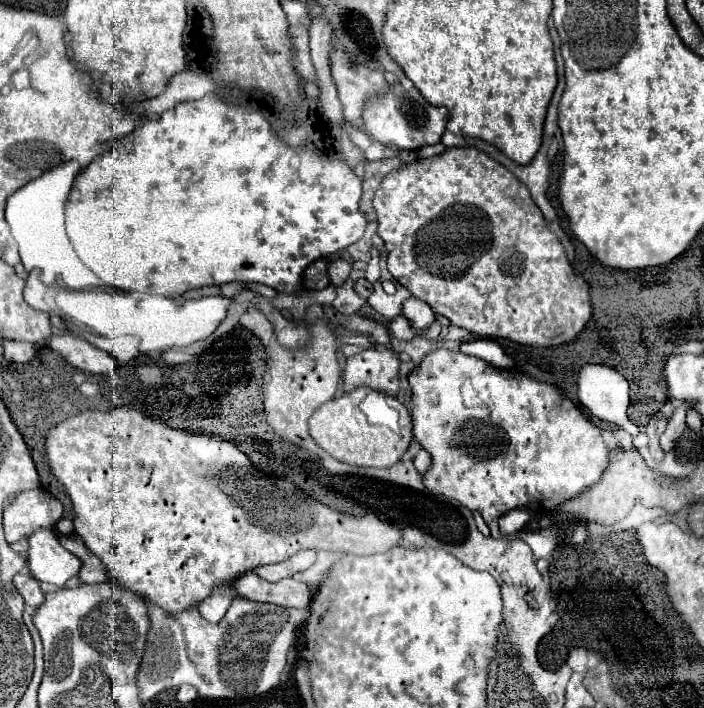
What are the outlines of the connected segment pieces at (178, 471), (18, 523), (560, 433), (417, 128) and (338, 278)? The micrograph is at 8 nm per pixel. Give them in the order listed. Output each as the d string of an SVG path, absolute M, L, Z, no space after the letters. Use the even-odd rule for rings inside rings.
M126 407L108 413L84 411L64 419L64 423L48 431L46 453L52 473L72 499L76 511L74 533L102 559L120 585L150 599L168 613L198 605L216 583L232 583L252 567L280 563L300 549L314 549L316 561L306 571L284 578L308 585L308 581L321 581L329 573L340 558L339 553L384 553L402 539L400 529L380 521L376 515L344 515L312 497L306 499L306 493L286 479L270 479L230 441L170 429Z
M46 489L20 493L4 509L4 533L8 543L28 539L38 529L54 529L62 517L62 503Z
M436 349L432 353L428 353L422 363L408 375L410 387L412 387L412 423L414 423L414 437L418 439L418 443L432 455L432 467L430 471L424 475L425 493L432 493L438 497L446 497L447 499L456 499L462 505L466 505L470 511L478 511L486 523L502 517L504 513L508 513L510 509L518 509L518 507L528 507L532 511L551 512L552 509L558 507L560 503L574 499L576 495L580 495L580 491L592 487L594 483L600 481L600 471L604 471L608 467L608 447L602 441L602 433L596 425L592 425L592 421L570 401L566 399L558 387L534 381L532 377L514 371L514 369L496 369L492 365L488 365L486 361L478 359L478 357L470 357L464 355L460 351L448 351L448 349Z
M396 85L396 87L390 87L390 91L384 97L368 101L364 109L364 121L366 121L366 129L370 131L370 135L376 137L378 141L392 143L398 149L418 151L424 145L440 143L446 131L448 111L446 107L430 105L416 89L412 89L412 95L410 95L402 85Z
M344 259L332 261L330 267L328 267L328 275L330 275L332 285L334 285L334 287L340 287L340 285L348 279L350 271L352 271L352 265L350 265L348 261L344 261Z

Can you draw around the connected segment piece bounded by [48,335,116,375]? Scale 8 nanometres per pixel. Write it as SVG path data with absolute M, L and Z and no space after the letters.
M54 335L48 341L48 347L60 353L72 367L86 373L110 373L116 367L110 353L72 335Z

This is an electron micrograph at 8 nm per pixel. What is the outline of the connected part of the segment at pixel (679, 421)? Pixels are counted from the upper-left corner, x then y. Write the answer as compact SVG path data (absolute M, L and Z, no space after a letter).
M680 405L670 417L668 426L664 433L662 433L662 437L660 437L660 443L662 443L662 449L664 449L664 451L672 449L676 441L678 441L678 437L682 435L682 431L686 429L686 422L684 419L686 409L688 409L688 405Z

